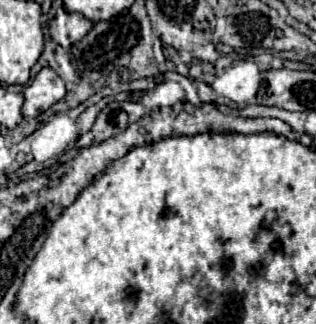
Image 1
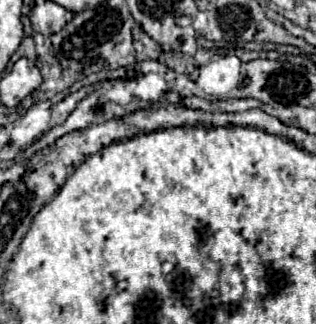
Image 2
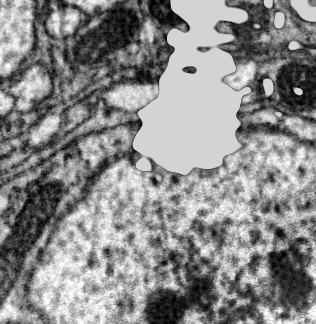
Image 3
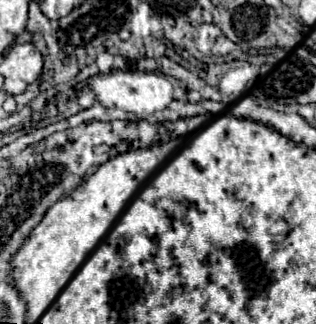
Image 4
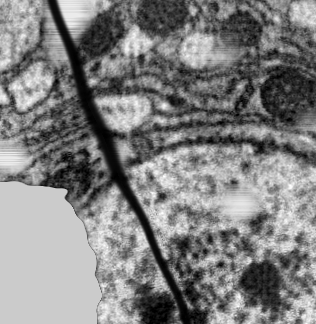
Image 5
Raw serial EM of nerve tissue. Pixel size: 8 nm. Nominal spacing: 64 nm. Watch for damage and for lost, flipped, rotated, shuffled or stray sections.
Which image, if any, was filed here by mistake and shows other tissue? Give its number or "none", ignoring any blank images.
none

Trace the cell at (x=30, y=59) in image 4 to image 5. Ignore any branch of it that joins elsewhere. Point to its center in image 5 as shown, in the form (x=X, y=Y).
(x=35, y=81)

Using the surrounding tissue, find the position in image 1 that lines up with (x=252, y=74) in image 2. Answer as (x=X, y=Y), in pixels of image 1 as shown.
(x=272, y=79)

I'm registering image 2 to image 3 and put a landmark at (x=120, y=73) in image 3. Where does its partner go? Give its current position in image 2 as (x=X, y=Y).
(x=105, y=68)

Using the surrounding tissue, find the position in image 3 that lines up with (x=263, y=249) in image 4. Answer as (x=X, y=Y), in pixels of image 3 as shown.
(x=298, y=253)

